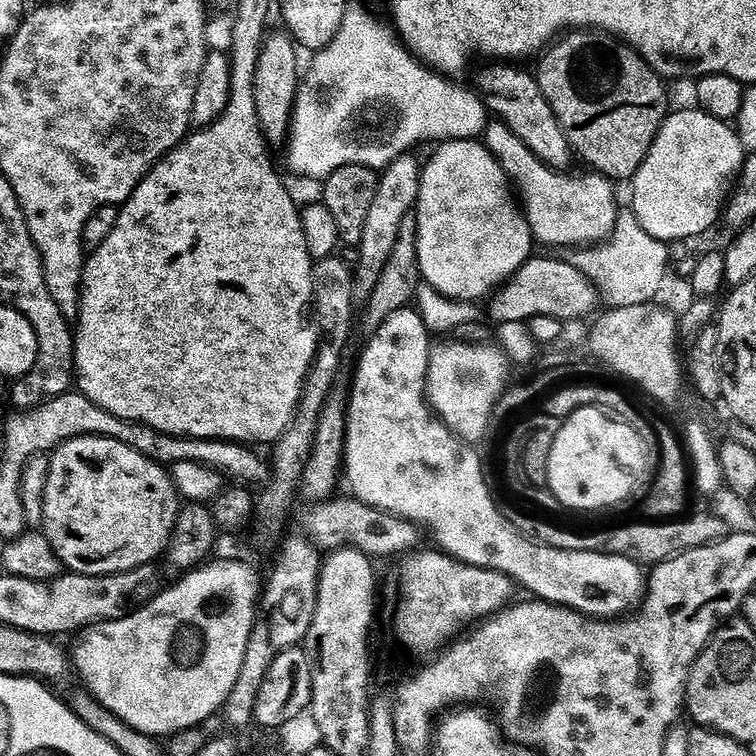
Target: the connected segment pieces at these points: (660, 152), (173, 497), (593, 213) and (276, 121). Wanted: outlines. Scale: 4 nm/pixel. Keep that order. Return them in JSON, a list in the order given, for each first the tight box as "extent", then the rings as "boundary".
[{"extent":[630,110,745,242],"boundary":[[[699,110],[673,111],[660,127],[652,152],[644,159],[642,166],[630,181],[630,210],[638,218],[642,230],[659,240],[673,242],[672,240],[688,240],[691,236],[700,236],[703,232],[710,231],[716,223],[721,223],[726,201],[733,191],[734,181],[739,177],[745,159],[744,143],[737,136],[731,123],[707,116]]]},{"extent":[42,436,182,575],"boundary":[[[79,436],[59,444],[51,453],[42,531],[69,573],[118,575],[152,564],[167,553],[181,507],[182,497],[165,465],[155,464],[138,454],[138,450],[117,440],[105,436]]]},{"extent":[483,122,618,246],"boundary":[[[503,122],[489,123],[483,143],[496,155],[509,181],[518,189],[533,237],[544,244],[590,246],[607,239],[616,225],[618,207],[613,181],[599,174],[563,176],[563,171],[549,168],[518,139]]]},{"extent":[254,35,302,145],"boundary":[[[269,35],[260,48],[260,57],[254,78],[254,102],[258,106],[258,122],[269,145],[283,145],[289,139],[292,130],[292,112],[296,109],[296,96],[300,93],[302,68],[298,45],[291,36]]]}]

